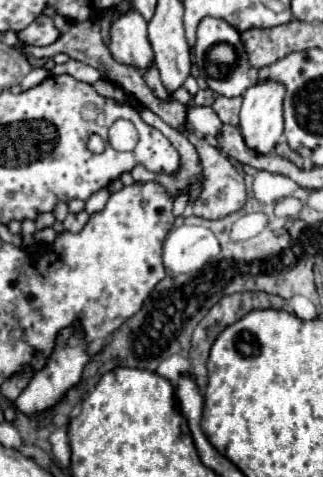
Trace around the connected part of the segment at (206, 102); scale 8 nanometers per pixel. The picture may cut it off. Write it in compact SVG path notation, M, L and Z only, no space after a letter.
M210 88L199 90L187 106L211 106L217 98L217 94Z

